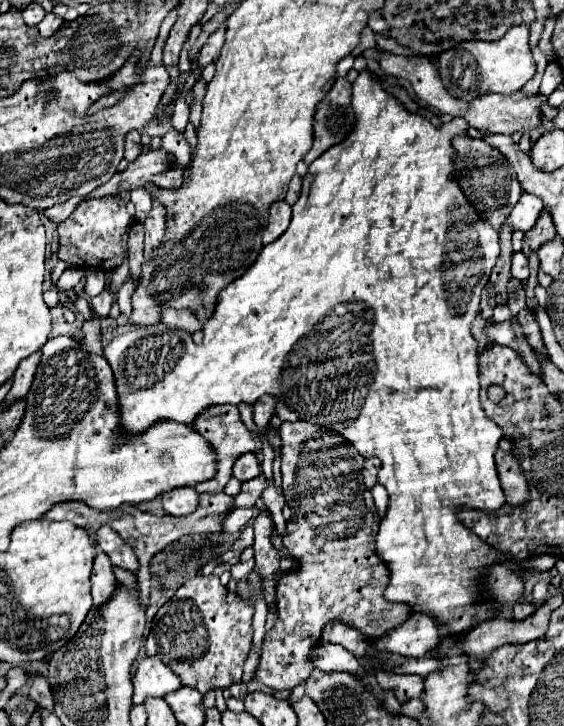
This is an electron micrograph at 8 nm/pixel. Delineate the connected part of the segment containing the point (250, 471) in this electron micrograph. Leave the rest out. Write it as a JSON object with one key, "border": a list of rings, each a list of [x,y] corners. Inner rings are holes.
{"border":[[[244,454],[236,460],[234,464],[234,478],[238,478],[240,482],[246,480],[254,480],[254,476],[260,474],[260,462],[254,454]]]}

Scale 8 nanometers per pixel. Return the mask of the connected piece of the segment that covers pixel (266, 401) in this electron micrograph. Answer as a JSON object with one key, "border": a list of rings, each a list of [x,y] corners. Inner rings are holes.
{"border":[[[262,396],[254,404],[254,422],[256,426],[268,426],[270,418],[276,414],[276,398],[274,396]]]}

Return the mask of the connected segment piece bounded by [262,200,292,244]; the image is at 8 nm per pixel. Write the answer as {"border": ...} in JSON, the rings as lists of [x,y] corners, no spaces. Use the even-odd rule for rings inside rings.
{"border":[[[284,200],[272,204],[270,222],[268,222],[268,228],[264,230],[264,236],[262,236],[264,244],[270,244],[270,242],[278,240],[286,232],[288,224],[290,224],[290,214],[292,214],[292,208]]]}

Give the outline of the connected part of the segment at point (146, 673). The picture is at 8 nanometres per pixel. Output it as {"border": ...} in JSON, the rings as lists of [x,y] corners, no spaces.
{"border":[[[148,656],[140,660],[132,684],[134,684],[134,704],[142,704],[148,696],[170,694],[182,686],[180,678],[158,656]]]}

